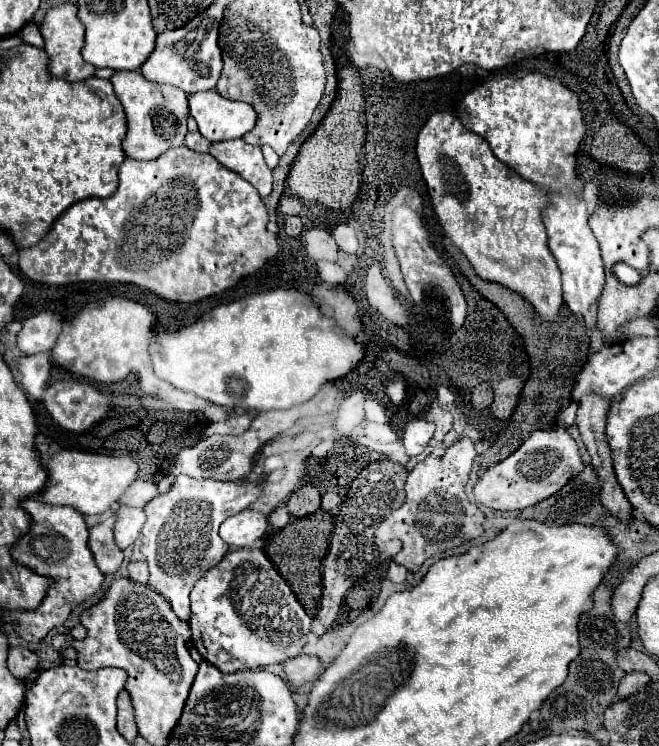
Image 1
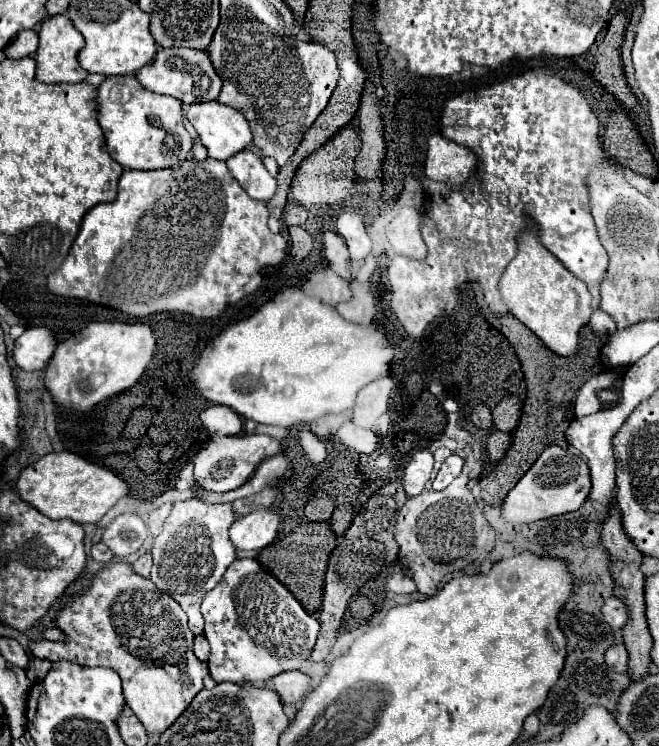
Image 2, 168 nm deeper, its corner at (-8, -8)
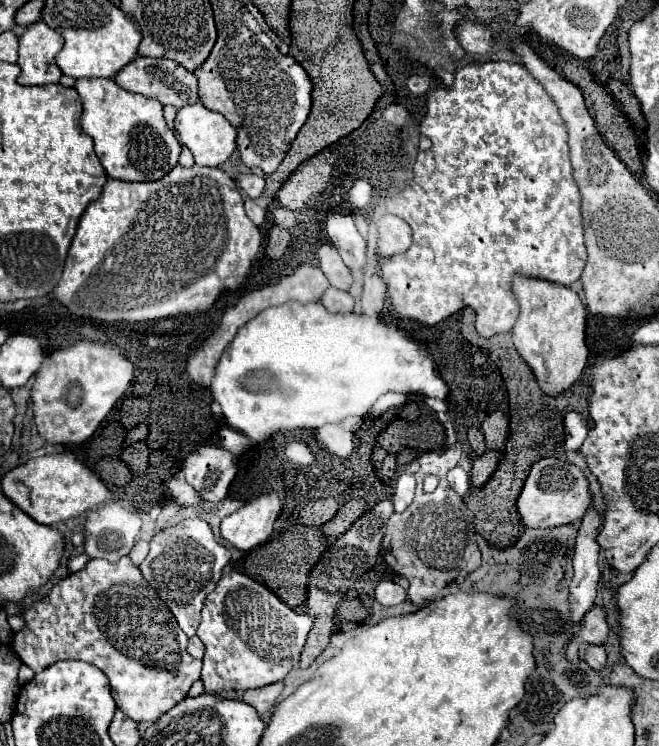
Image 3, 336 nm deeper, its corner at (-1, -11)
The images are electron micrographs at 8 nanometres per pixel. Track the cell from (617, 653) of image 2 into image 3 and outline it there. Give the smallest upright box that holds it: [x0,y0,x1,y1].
[585,646,607,670]

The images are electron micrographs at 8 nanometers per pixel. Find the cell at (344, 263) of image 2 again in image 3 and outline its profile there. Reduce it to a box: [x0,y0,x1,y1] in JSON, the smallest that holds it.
[317,244,353,290]

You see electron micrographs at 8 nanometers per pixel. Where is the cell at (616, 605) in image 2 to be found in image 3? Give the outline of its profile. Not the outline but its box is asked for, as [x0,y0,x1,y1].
[577,606,609,644]

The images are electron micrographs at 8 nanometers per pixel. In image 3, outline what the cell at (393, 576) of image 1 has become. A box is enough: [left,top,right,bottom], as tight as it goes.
[375,580,407,606]

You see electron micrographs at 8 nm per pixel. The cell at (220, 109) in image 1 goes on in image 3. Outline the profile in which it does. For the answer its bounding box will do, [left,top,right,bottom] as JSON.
[175,102,237,168]

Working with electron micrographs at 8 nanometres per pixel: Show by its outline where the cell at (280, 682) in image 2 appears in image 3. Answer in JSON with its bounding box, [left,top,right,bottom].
[243,682,283,718]

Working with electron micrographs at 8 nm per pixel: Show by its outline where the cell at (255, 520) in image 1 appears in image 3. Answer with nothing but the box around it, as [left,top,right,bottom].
[221,492,281,550]

